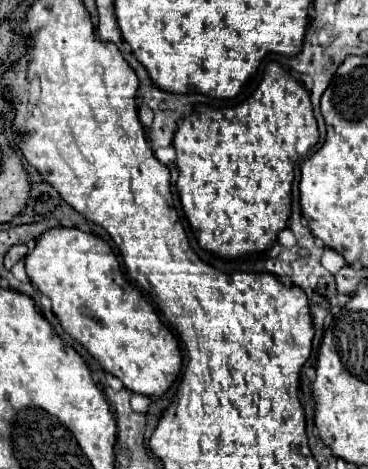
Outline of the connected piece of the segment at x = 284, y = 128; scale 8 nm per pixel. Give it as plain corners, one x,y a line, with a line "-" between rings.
271,62
253,96
237,106
197,106
173,138
183,212
203,250
225,260
267,252
291,216
295,164
317,144
319,130
309,92

